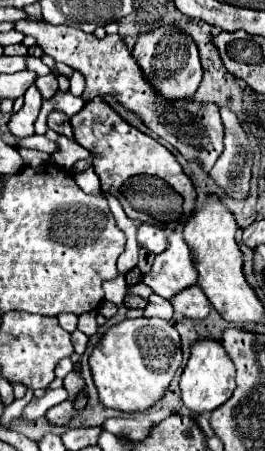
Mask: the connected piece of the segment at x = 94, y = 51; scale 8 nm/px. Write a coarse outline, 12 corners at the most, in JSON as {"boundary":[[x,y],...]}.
{"boundary":[[34,20],[16,30],[80,70],[188,162],[222,154],[218,106],[162,98],[118,34]]}

